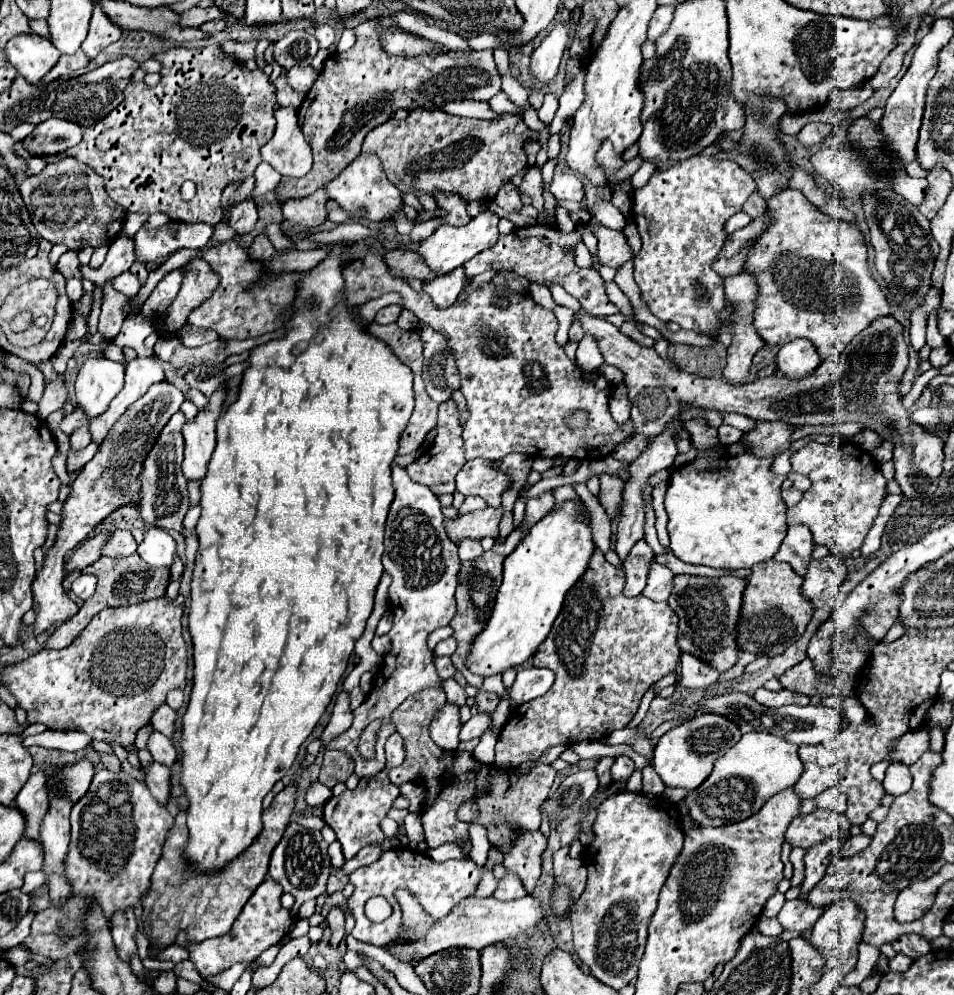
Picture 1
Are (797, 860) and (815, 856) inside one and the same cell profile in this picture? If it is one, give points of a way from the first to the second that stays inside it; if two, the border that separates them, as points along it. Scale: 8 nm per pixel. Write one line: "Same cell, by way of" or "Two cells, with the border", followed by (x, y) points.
Two cells, with the border (800, 887), (802, 886), (802, 883), (804, 883), (805, 879), (804, 857), (807, 850)

